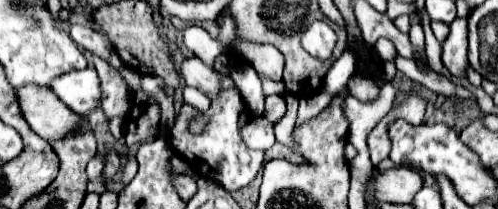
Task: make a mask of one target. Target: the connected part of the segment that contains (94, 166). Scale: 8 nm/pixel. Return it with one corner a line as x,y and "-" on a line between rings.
96,155
96,157
92,157
90,159
90,163
88,163
88,179
96,179
96,177
100,177
102,175
102,167
104,167
104,155

